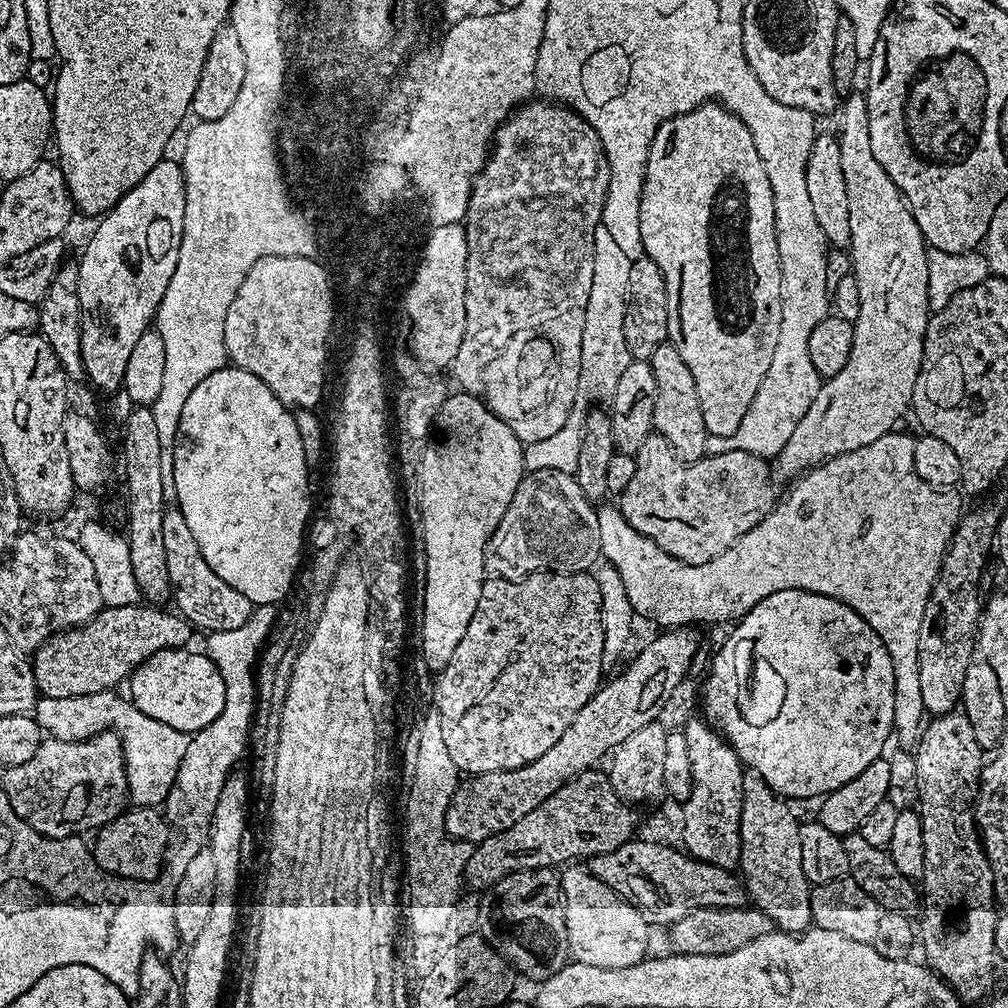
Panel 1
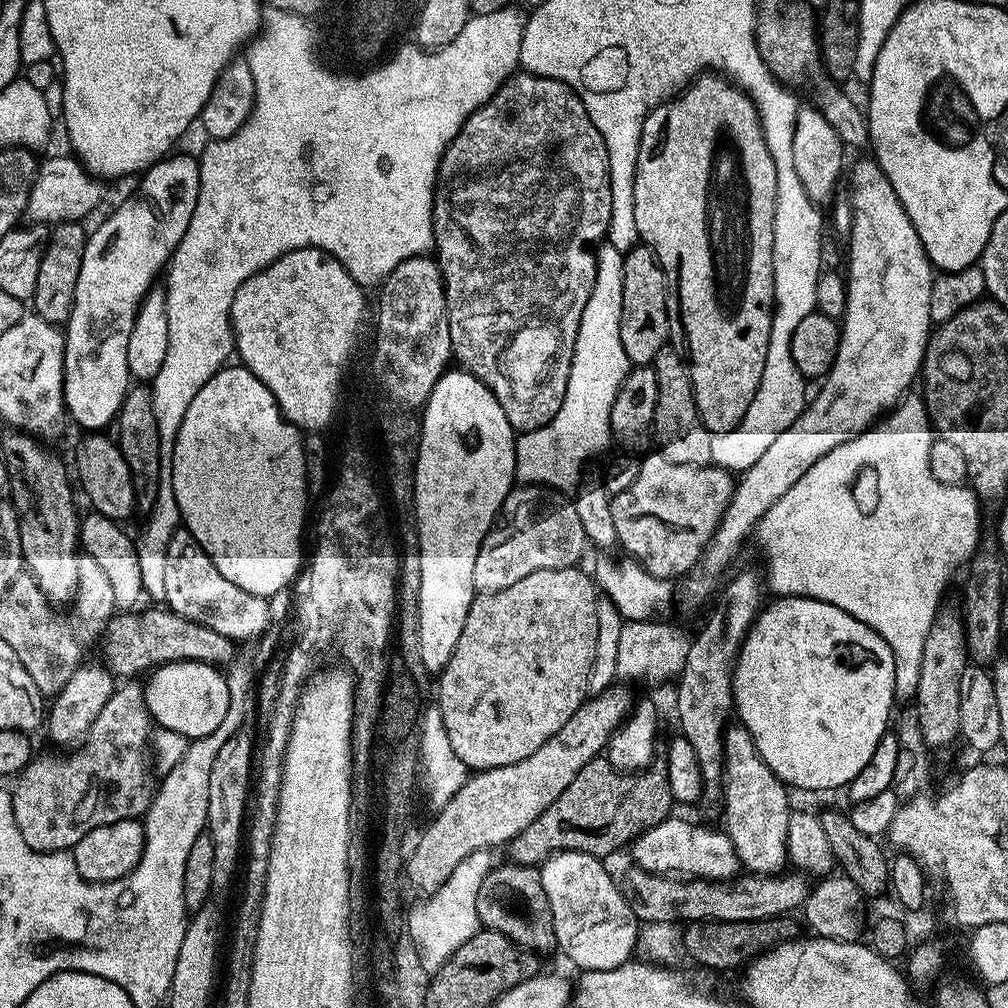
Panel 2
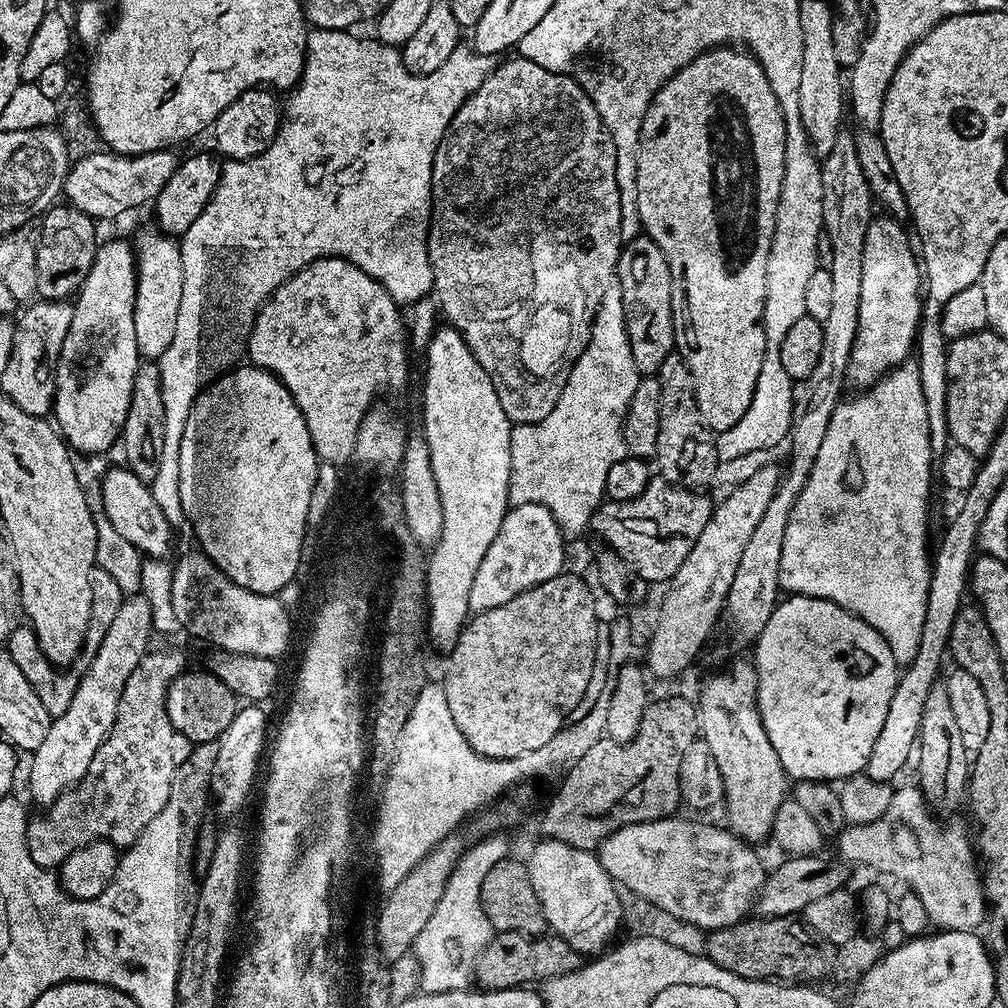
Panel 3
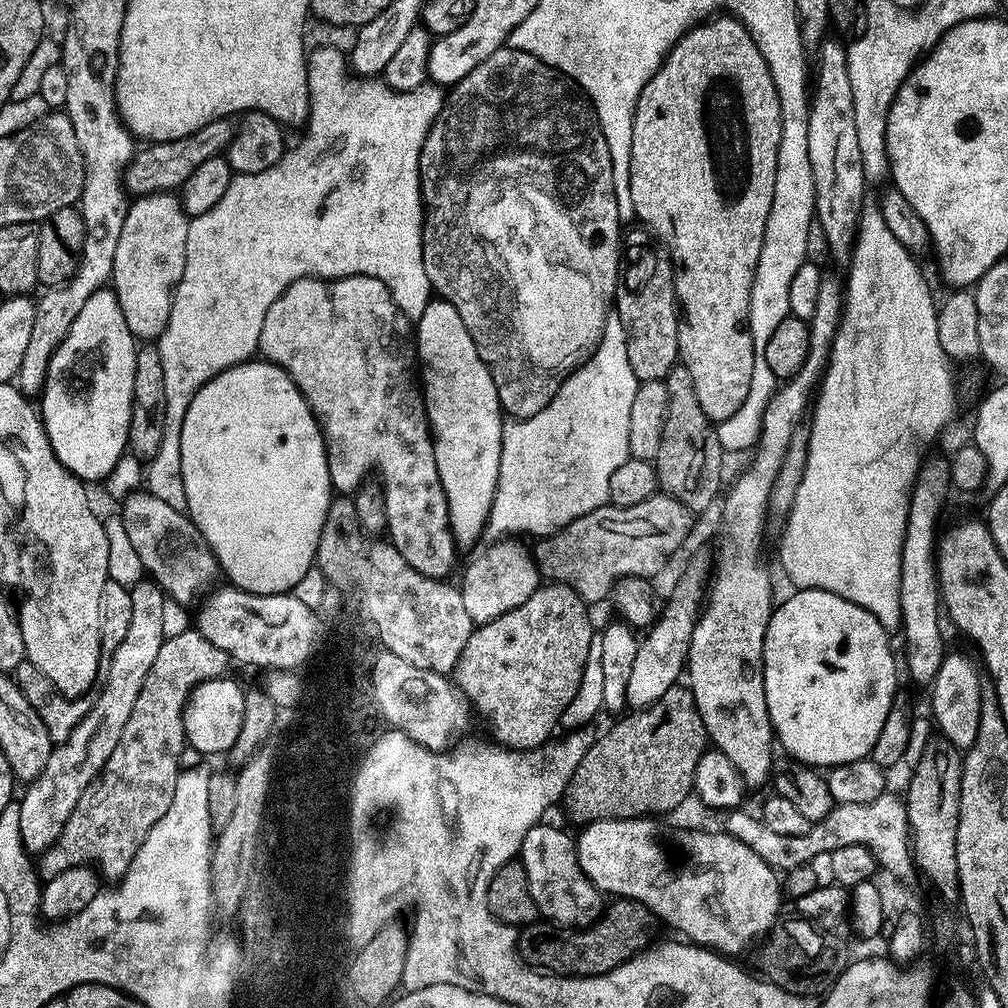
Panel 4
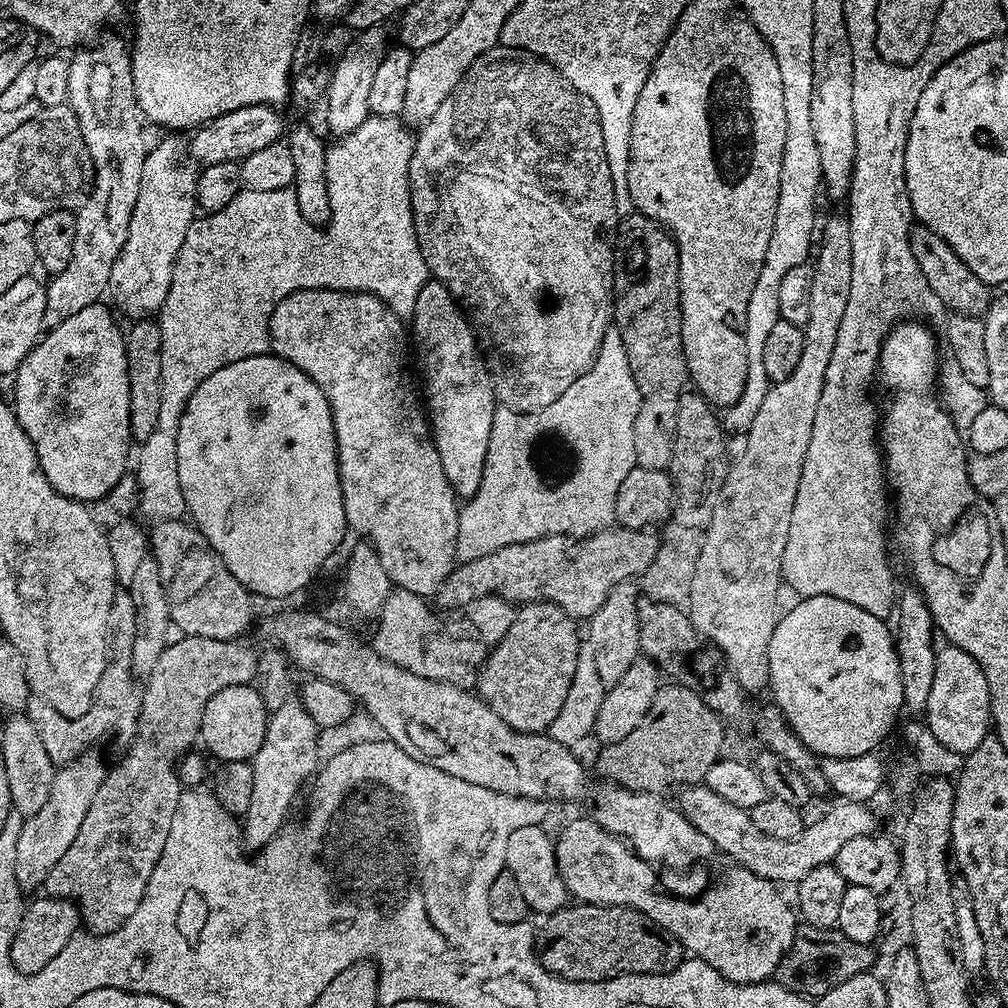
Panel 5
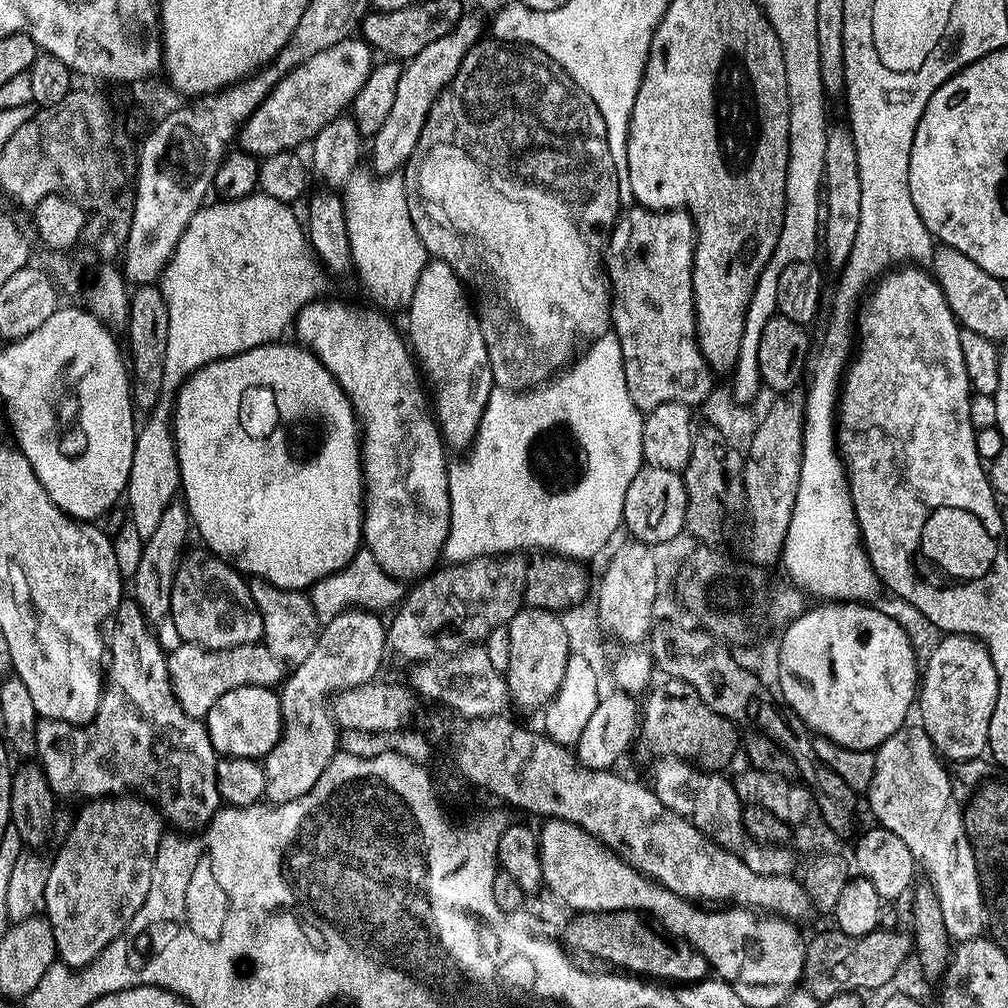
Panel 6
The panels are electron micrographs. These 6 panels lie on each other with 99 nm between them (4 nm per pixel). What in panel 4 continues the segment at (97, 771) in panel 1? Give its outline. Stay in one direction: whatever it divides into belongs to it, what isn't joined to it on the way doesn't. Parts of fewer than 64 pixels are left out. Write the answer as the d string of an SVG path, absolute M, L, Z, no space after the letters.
M195 630L165 640L162 650L158 650L158 658L154 658L154 664L146 674L146 680L142 682L138 702L134 702L134 710L130 710L130 720L126 722L126 730L122 730L118 746L114 746L114 754L110 754L96 781L86 789L82 798L78 798L78 806L74 806L56 843L39 853L38 872L41 877L62 874L62 870L70 870L70 866L79 864L99 866L103 879L112 880L108 882L119 882L124 877L146 834L150 834L154 822L158 822L158 818L170 810L170 801L174 799L174 782L178 782L182 771L180 755L186 746L184 703L201 680L221 679L227 673L224 671L228 664L230 665L229 656L218 650L214 642L206 642L206 638L202 638L202 634Z

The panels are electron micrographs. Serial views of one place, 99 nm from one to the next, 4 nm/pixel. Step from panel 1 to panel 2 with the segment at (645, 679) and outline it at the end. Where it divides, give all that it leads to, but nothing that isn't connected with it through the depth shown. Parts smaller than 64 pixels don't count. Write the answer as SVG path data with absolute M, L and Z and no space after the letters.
M608 687L604 692L585 699L584 705L578 710L574 710L570 722L566 722L566 726L562 726L562 730L558 730L558 734L554 734L542 746L538 746L538 750L534 750L534 754L530 754L530 758L522 758L522 762L514 762L510 766L486 768L469 775L462 790L458 790L458 794L454 794L454 798L450 798L450 802L446 802L446 806L439 808L433 815L436 817L425 826L420 841L407 853L407 883L409 880L418 891L422 892L420 894L431 894L437 888L442 887L448 876L454 872L454 868L467 855L484 849L495 850L494 848L499 844L507 846L511 844L515 836L522 834L522 830L526 830L526 826L530 826L530 822L534 822L534 818L538 818L538 814L542 814L542 810L546 810L546 806L550 806L550 802L554 802L554 798L558 798L558 794L562 794L562 790L566 790L566 786L570 786L570 782L574 782L578 770L582 770L582 766L586 766L586 762L597 759L607 749L612 731L632 711L634 699L632 700L632 692L628 689L630 687L618 687Z

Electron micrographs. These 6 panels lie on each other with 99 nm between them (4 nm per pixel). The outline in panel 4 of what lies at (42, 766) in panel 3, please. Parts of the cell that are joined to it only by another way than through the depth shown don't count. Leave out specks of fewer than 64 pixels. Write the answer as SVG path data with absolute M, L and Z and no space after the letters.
M151 578L138 581L130 589L130 622L124 636L119 637L117 644L120 645L112 652L112 661L109 664L107 661L99 685L100 693L92 709L85 711L65 740L53 747L44 769L25 787L28 789L24 797L19 797L18 830L25 852L39 854L56 843L74 806L78 806L78 798L82 798L86 789L96 781L110 754L114 754L114 746L118 746L122 730L126 730L126 722L130 720L130 710L134 710L134 702L138 702L142 682L146 680L146 674L165 642L162 634L162 606L165 599L164 591Z

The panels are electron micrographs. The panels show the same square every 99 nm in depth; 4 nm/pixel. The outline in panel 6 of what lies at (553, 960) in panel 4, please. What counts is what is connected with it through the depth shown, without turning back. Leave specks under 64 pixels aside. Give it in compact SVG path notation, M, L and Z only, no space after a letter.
M582 912L562 928L562 947L579 968L615 970L672 986L695 984L709 975L706 958L685 940L665 934L639 912Z

